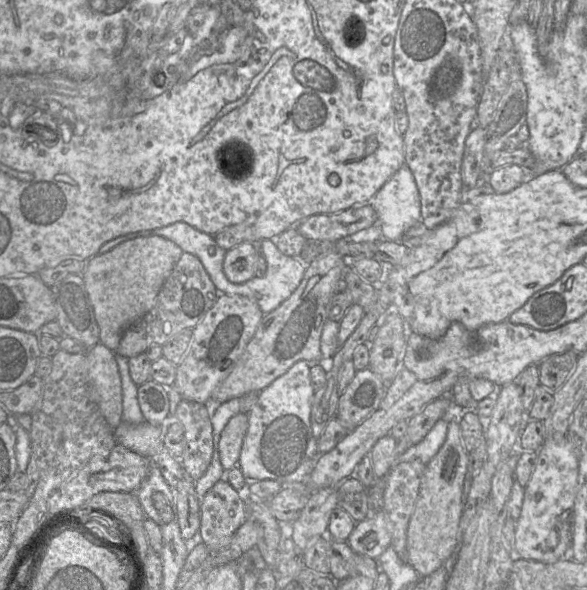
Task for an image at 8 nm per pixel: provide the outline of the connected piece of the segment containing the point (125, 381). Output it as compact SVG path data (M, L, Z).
M115 353L122 382L122 421L139 424L145 421L138 402L138 386L133 382L128 359Z

